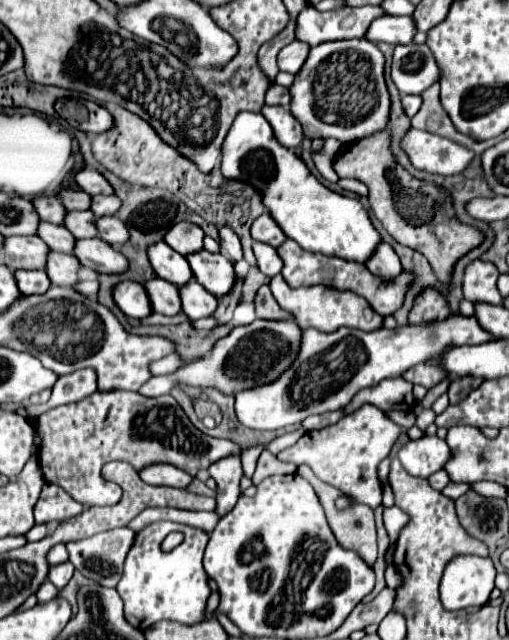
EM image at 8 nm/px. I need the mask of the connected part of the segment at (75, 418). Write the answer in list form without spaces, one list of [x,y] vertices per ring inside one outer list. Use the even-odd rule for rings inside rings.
[[[97,391],[77,403],[41,413],[39,433],[39,463],[45,481],[63,487],[85,507],[115,505],[121,499],[121,487],[101,477],[101,467],[109,461],[129,461],[137,471],[153,463],[171,463],[195,477],[199,469],[207,469],[223,457],[241,455],[237,443],[207,437],[195,429],[171,395],[147,399],[133,391]]]

